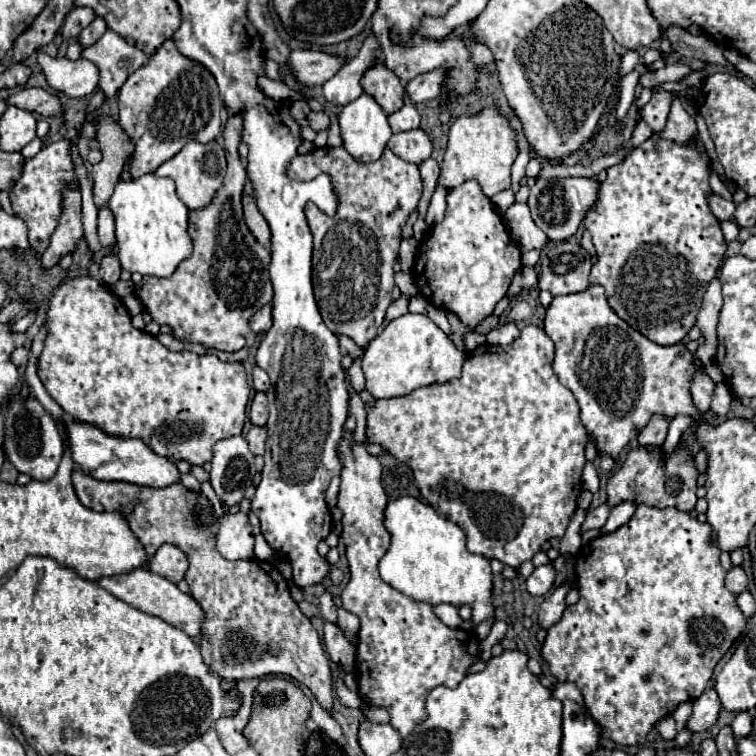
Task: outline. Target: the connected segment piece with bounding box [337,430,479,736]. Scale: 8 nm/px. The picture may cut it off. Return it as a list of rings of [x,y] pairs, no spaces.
[[[343,430],[343,436],[337,444],[337,452],[343,460],[341,468],[341,490],[337,508],[343,512],[343,534],[341,540],[345,544],[351,580],[341,592],[343,608],[357,614],[361,620],[359,628],[359,644],[357,644],[357,664],[355,676],[359,682],[359,694],[369,706],[383,706],[391,714],[391,724],[401,732],[401,736],[409,736],[417,724],[427,718],[425,700],[429,692],[437,686],[453,688],[463,678],[467,668],[479,660],[479,638],[473,632],[465,632],[459,628],[445,626],[435,614],[433,606],[427,602],[411,600],[409,596],[401,594],[399,590],[391,588],[387,582],[381,580],[377,572],[377,564],[389,548],[389,534],[383,526],[383,508],[387,504],[387,494],[381,482],[381,462],[377,456],[367,452],[365,442],[355,442],[353,432]]]

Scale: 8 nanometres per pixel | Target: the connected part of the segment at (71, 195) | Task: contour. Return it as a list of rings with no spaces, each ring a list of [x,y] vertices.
[[[67,184],[63,188],[63,210],[59,216],[59,226],[51,234],[51,244],[43,252],[43,268],[51,268],[65,252],[75,250],[75,242],[83,236],[81,224],[81,192]]]

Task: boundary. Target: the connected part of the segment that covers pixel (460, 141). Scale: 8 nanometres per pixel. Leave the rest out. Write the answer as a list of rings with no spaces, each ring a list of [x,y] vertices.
[[[495,106],[483,108],[475,116],[459,116],[449,130],[449,144],[441,164],[439,184],[455,188],[461,182],[475,178],[483,192],[491,198],[493,194],[511,186],[511,164],[517,158],[517,132],[507,124],[507,116]]]

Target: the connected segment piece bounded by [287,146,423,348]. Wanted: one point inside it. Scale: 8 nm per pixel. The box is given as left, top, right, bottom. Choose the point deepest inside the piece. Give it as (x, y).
(354, 252)

